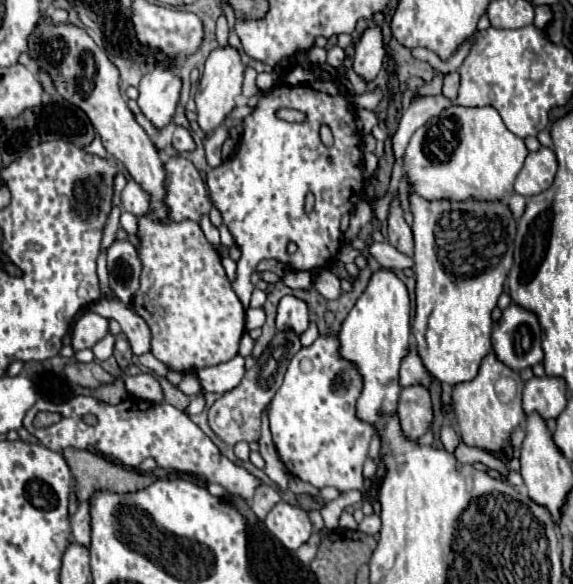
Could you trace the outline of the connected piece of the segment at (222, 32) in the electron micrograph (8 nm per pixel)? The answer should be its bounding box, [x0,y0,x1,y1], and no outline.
[217,16,229,46]

